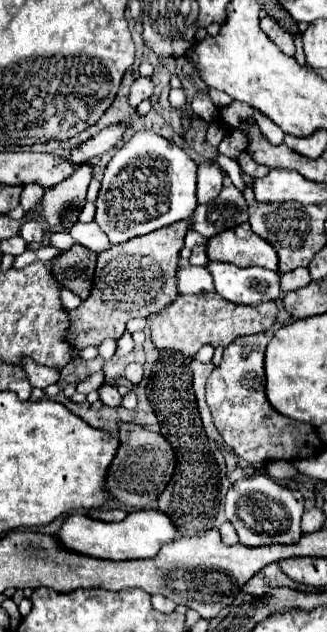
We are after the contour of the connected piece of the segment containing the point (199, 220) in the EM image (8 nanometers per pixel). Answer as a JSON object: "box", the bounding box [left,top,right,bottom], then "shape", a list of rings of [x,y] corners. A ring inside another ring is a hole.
{"box":[192,177,248,239],"shape":[[[226,177],[218,199],[196,207],[192,215],[192,229],[198,231],[202,237],[210,239],[246,221],[248,221],[248,203],[242,197],[242,191],[234,187],[230,177]]]}

